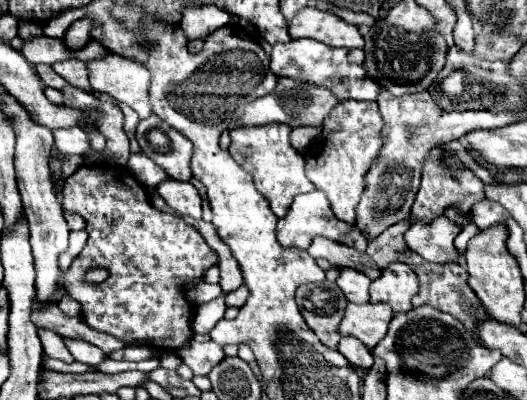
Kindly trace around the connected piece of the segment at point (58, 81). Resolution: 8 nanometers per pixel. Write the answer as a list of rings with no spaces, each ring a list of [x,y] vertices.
[[[36,64],[34,68],[36,68],[36,74],[40,76],[40,80],[42,80],[46,86],[50,86],[50,88],[62,90],[62,88],[68,84],[68,82],[66,82],[62,76],[58,76],[48,64]]]

